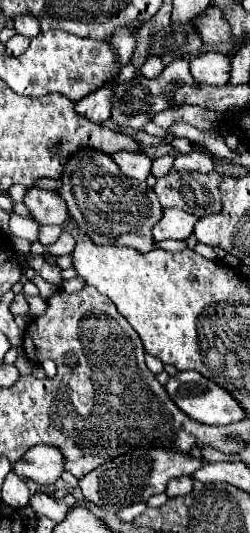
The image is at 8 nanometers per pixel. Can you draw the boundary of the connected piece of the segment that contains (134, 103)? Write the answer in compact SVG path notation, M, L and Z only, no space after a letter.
M173 60L155 80L149 80L145 76L133 78L121 86L115 86L115 100L113 100L113 110L111 118L119 126L129 126L135 130L143 130L143 126L153 120L157 112L171 110L171 104L167 104L167 92L175 88L175 84L195 84L195 78L189 72L189 62L187 60Z

